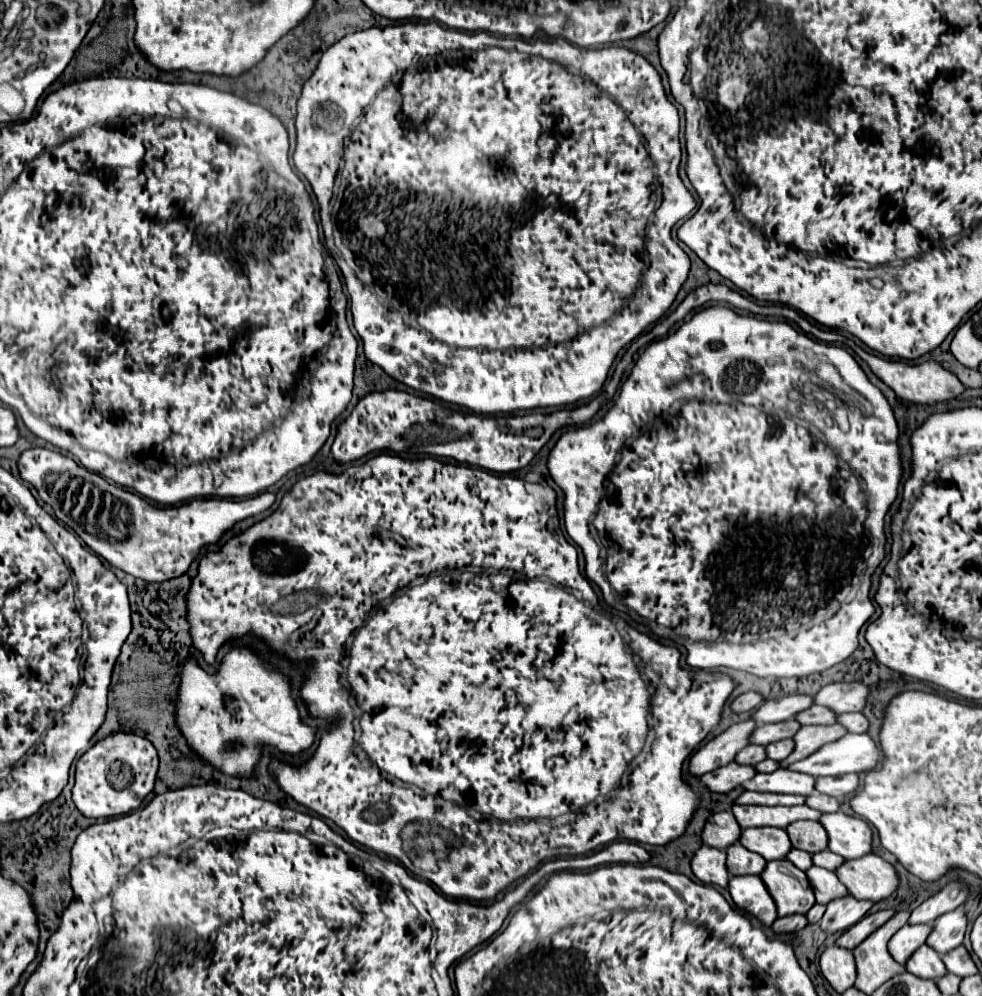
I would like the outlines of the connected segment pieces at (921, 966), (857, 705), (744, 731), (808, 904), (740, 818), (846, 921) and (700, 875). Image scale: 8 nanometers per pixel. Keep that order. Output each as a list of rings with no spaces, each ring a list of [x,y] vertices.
[[[926,944],[920,946],[916,954],[912,954],[912,958],[906,962],[906,970],[910,974],[916,974],[918,978],[928,978],[928,980],[938,980],[948,972],[938,952],[934,952]]]
[[[834,682],[814,696],[814,704],[826,706],[836,714],[844,712],[862,712],[866,706],[866,696],[868,696],[868,686],[860,682]]]
[[[746,720],[746,722],[730,726],[726,732],[712,738],[690,758],[688,772],[692,776],[702,776],[706,772],[712,772],[732,762],[736,752],[748,746],[748,736],[752,734],[754,728],[756,728],[756,722]]]
[[[788,860],[768,862],[760,878],[776,902],[778,916],[806,914],[816,902],[806,874]]]
[[[732,806],[740,828],[776,826],[786,828],[796,820],[818,820],[820,812],[808,806]]]
[[[854,896],[836,898],[826,904],[826,912],[820,920],[820,926],[826,934],[844,932],[850,926],[854,926],[860,918],[864,918],[870,908],[872,908],[870,900],[856,900]]]
[[[702,846],[692,858],[692,872],[704,884],[714,884],[726,888],[728,870],[726,870],[726,854],[722,850]]]

